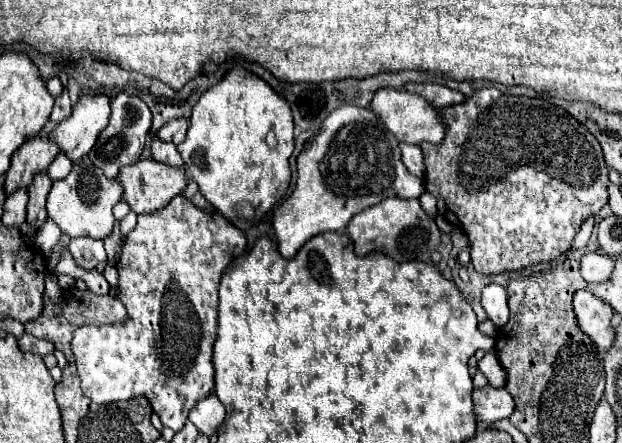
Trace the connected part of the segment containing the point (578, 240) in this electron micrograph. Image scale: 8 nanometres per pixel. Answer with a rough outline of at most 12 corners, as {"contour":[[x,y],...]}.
{"contour":[[595,217],[581,226],[572,244],[573,249],[584,248],[591,236]]}

